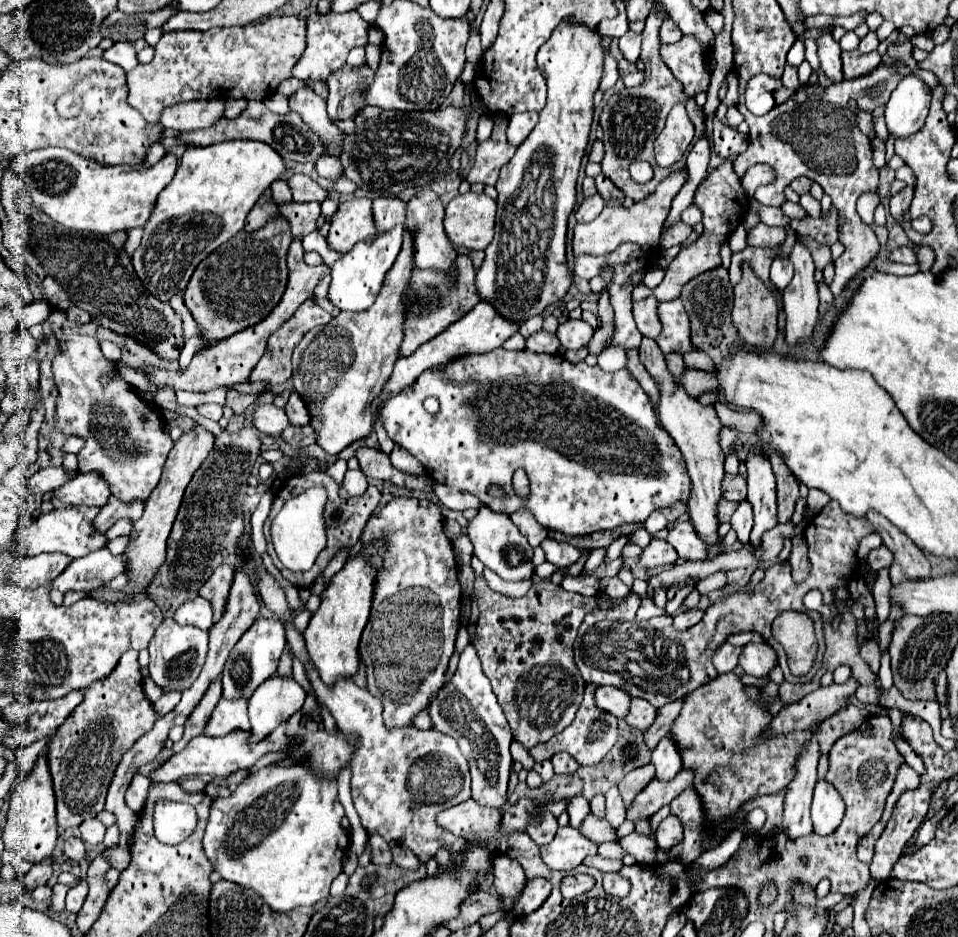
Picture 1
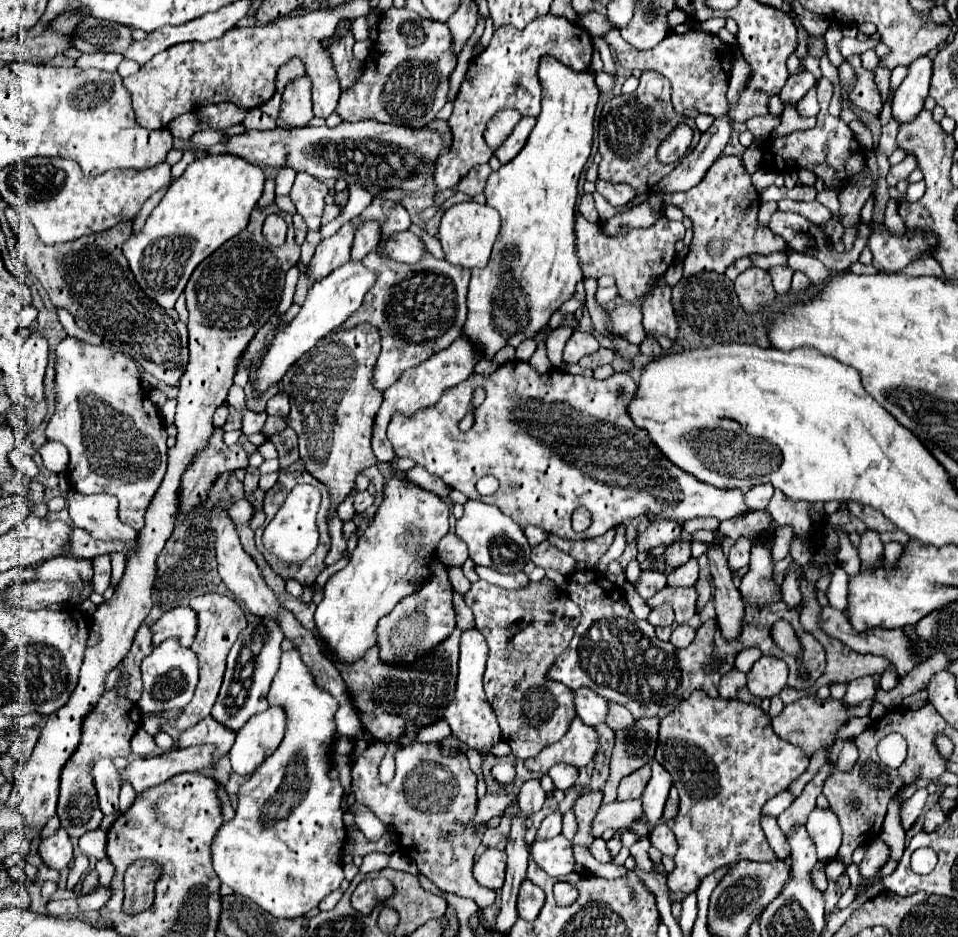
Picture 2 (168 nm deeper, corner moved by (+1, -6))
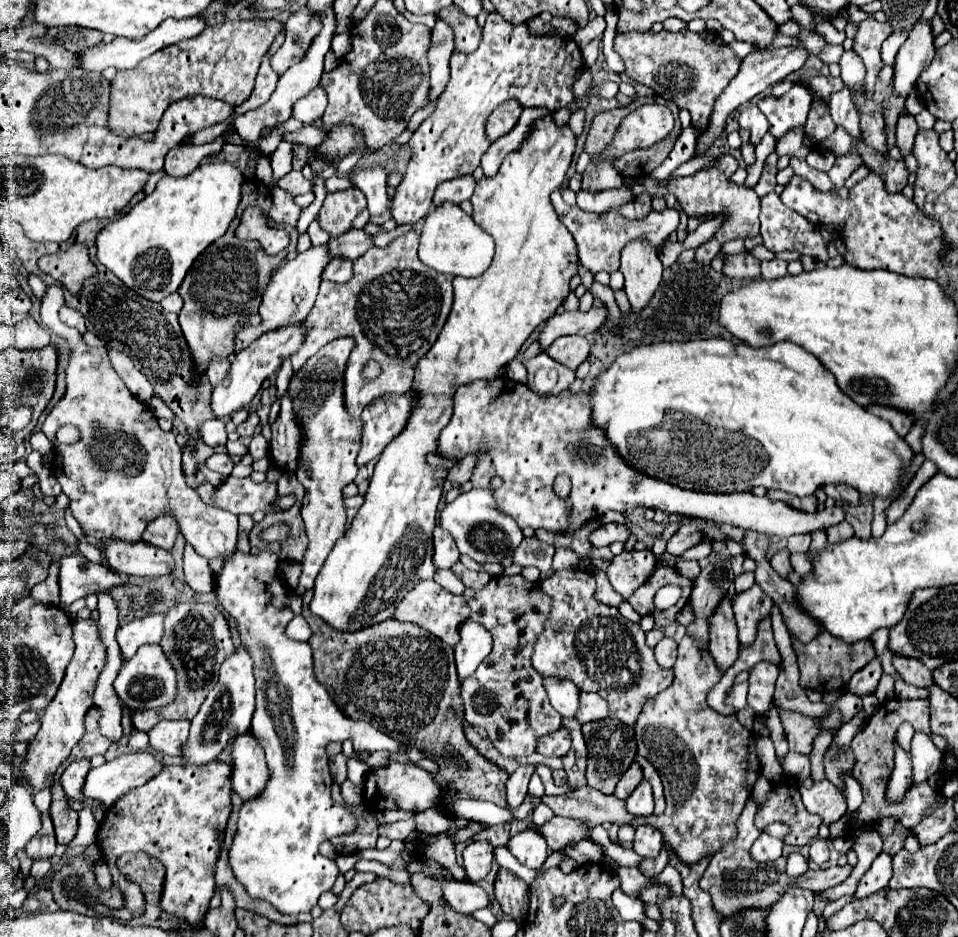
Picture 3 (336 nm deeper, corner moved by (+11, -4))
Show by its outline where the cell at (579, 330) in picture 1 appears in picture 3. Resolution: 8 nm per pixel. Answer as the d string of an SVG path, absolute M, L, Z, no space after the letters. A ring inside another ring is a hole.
M560 337L556 339L548 351L546 351L554 361L566 365L568 369L578 369L580 363L588 359L590 353L590 343L584 337Z

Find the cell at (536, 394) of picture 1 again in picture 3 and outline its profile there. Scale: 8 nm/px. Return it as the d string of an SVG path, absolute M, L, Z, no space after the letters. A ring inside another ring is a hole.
M504 377L496 379L496 383L470 383L454 395L454 415L438 439L440 453L448 459L462 459L468 453L476 453L478 465L470 479L472 485L488 487L492 477L500 477L502 487L496 489L496 505L522 529L576 531L580 523L600 517L610 509L624 513L636 507L660 509L668 515L700 517L718 525L728 523L778 537L814 533L844 521L844 509L838 505L806 513L788 507L784 501L772 501L752 493L700 493L656 483L656 479L632 471L612 451L610 443L604 449L604 433L596 431L592 421L588 423L588 399L590 393L570 397L568 391L558 397L540 397L526 385ZM560 473L570 475L572 481L572 491L566 499L560 499L552 491L552 481Z

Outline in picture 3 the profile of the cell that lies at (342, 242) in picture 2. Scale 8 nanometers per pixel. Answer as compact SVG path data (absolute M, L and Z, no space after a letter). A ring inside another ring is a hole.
M320 245L320 247L310 247L308 251L304 253L298 253L296 259L292 261L286 261L270 279L270 283L266 285L264 289L264 295L262 295L262 303L260 303L260 317L262 317L262 323L258 327L242 327L236 337L234 337L234 351L232 355L240 353L242 349L246 349L252 341L256 341L260 335L268 333L268 331L274 331L274 329L280 329L280 327L288 327L288 325L296 325L296 323L302 323L310 309L314 307L314 301L316 301L316 295L318 295L318 287L320 287L320 275L324 271L324 267L330 263L328 259L328 251L326 251L326 245ZM294 297L300 297L300 303L294 303Z

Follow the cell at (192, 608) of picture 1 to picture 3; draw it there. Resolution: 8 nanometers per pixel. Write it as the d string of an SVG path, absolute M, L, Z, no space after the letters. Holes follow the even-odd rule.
M148 615L144 619L136 619L136 621L120 627L116 631L116 641L120 645L122 659L130 659L142 645L160 643L162 617L164 615Z

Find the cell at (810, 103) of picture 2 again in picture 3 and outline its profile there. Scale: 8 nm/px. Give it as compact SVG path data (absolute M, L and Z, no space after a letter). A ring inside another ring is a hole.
M804 129L790 131L784 139L780 139L776 143L776 153L778 155L788 155L788 157L806 157L810 153L810 149L804 147L802 135L804 135Z

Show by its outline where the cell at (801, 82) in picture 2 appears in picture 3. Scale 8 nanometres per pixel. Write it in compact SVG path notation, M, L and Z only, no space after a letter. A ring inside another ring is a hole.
M800 83L792 85L792 89L780 99L764 97L762 101L758 101L758 107L762 109L762 113L770 123L768 131L776 139L786 135L790 129L804 127L810 105L812 105L812 95L808 95L808 89Z

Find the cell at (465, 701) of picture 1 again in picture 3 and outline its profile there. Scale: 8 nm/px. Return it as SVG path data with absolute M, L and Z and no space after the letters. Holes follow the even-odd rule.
M466 621L464 627L460 627L460 643L456 645L456 667L460 681L468 677L476 667L486 659L486 655L492 651L492 635L488 629L480 627L480 623Z

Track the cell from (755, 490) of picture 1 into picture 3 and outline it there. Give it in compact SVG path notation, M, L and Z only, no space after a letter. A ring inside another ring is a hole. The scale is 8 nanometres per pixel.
M756 585L740 595L734 595L734 615L738 623L740 645L748 647L754 643L758 623L770 615L772 605L772 599L768 599L768 595L764 595L764 591L760 591Z

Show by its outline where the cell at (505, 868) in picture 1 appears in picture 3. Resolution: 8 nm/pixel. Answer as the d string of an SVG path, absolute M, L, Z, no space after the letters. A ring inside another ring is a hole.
M472 841L470 845L466 845L466 849L462 851L462 867L466 869L468 881L476 883L488 875L494 859L492 851L494 847L488 841Z

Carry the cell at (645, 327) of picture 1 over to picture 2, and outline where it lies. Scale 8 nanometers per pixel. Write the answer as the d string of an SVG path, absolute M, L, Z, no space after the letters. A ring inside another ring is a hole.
M622 303L616 305L614 311L610 311L612 317L612 331L620 337L628 339L630 343L640 345L646 339L646 333L642 329L642 307L636 303Z

